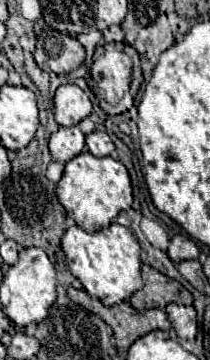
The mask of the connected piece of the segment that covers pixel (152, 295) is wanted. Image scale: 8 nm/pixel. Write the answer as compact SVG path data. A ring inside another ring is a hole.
M143 265L145 287L131 297L131 305L137 311L145 309L165 309L167 303L191 303L191 293L177 281L165 277L153 267Z

